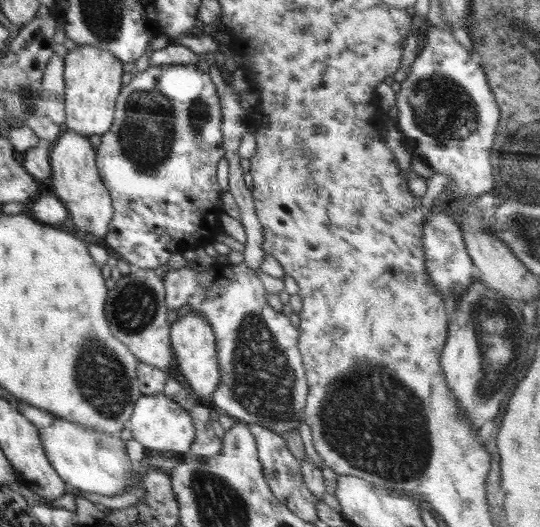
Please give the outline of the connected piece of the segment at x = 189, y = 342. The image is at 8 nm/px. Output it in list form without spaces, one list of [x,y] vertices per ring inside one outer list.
[[[188,312],[170,326],[170,341],[179,374],[190,384],[191,393],[202,399],[213,395],[220,381],[220,368],[212,326],[198,312]]]

